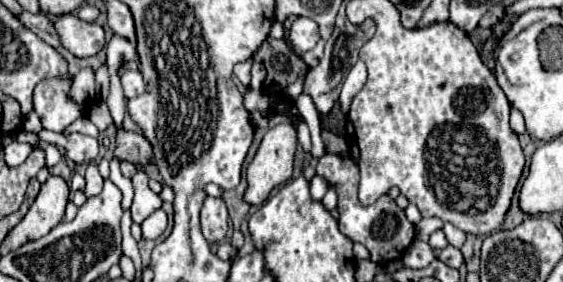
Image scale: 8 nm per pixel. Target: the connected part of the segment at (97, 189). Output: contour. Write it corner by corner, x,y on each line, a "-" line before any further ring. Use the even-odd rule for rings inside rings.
88,163
88,169
86,169
86,189
84,189
84,193
88,197
94,197
94,195
102,193
102,185
104,185
104,179
98,173
96,163

